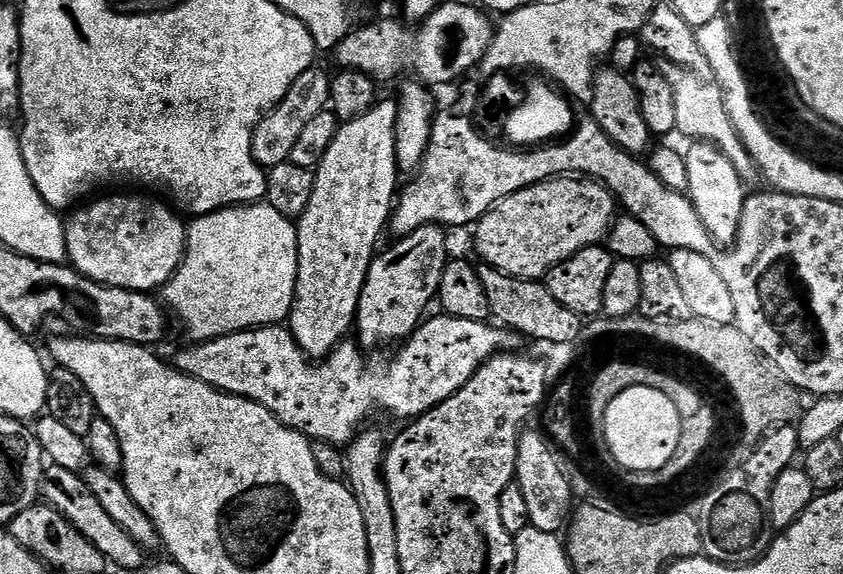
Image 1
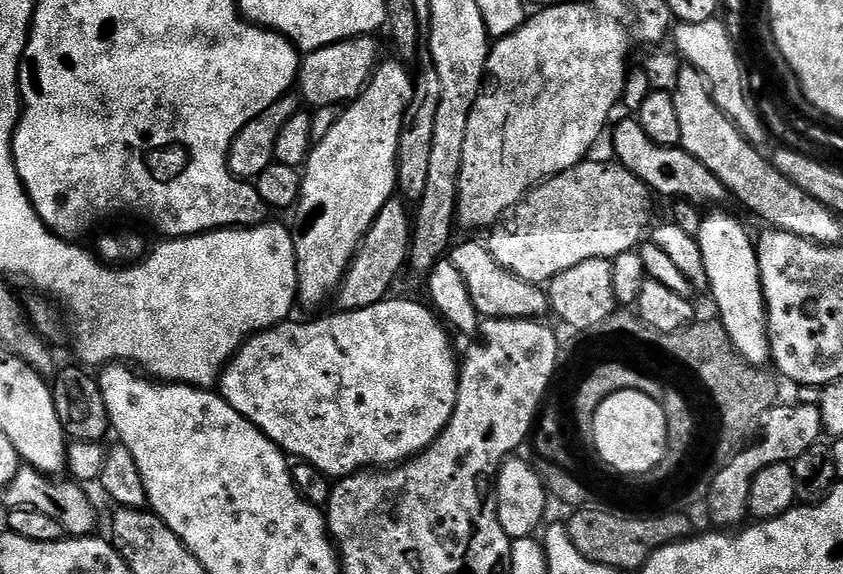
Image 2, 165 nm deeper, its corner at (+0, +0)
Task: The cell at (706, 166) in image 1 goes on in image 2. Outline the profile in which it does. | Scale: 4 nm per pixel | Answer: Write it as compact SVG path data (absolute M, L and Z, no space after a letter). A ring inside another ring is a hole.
M712 210L704 216L702 230L699 234L702 259L706 261L707 291L712 292L712 300L720 311L719 323L724 325L726 334L730 334L730 342L736 347L736 353L753 366L764 366L772 359L772 347L768 337L768 307L764 301L762 278L760 277L760 253L754 243L754 236L744 229L744 224L736 216L724 212L728 210Z

